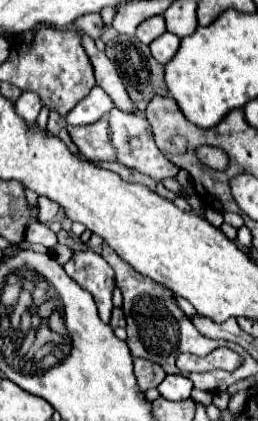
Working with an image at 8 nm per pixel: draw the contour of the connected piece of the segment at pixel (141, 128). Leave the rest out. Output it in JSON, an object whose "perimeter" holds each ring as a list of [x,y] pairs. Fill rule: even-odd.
{"perimeter":[[[112,109],[108,113],[108,121],[110,121],[110,139],[118,151],[118,161],[126,167],[132,167],[140,173],[150,175],[156,181],[162,181],[166,177],[176,177],[178,175],[178,167],[172,165],[172,161],[168,161],[164,157],[164,153],[156,147],[154,137],[152,137],[152,129],[148,125],[148,119],[144,117],[144,113],[136,111],[136,113],[122,113],[120,109]]]}

